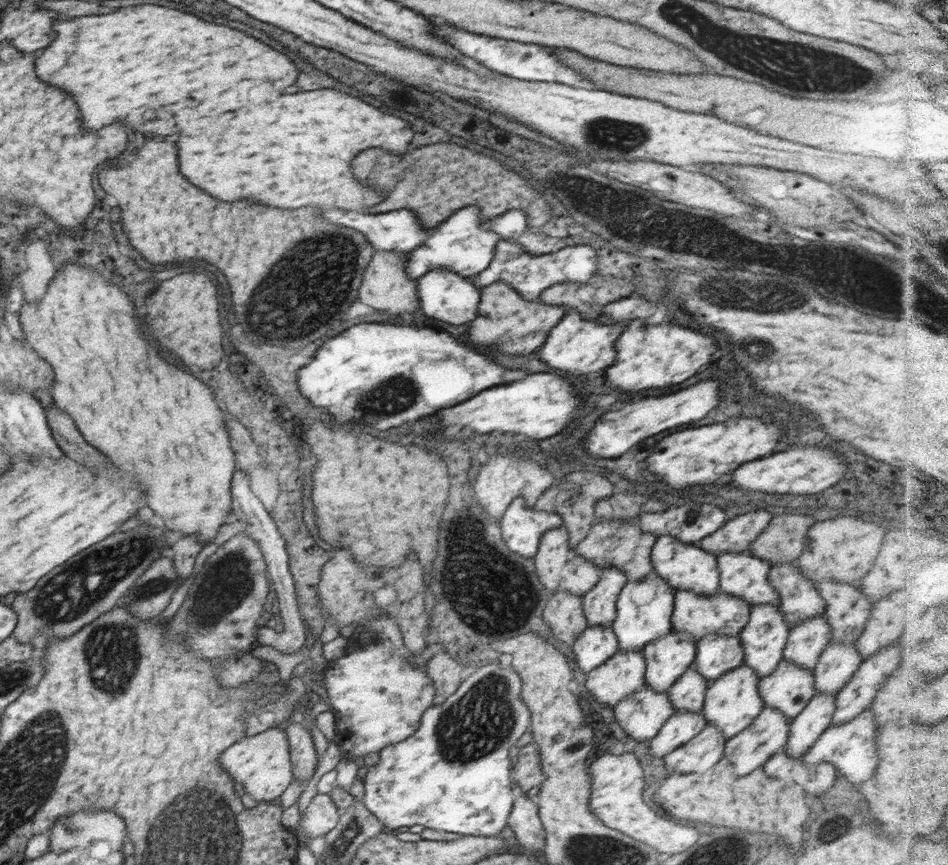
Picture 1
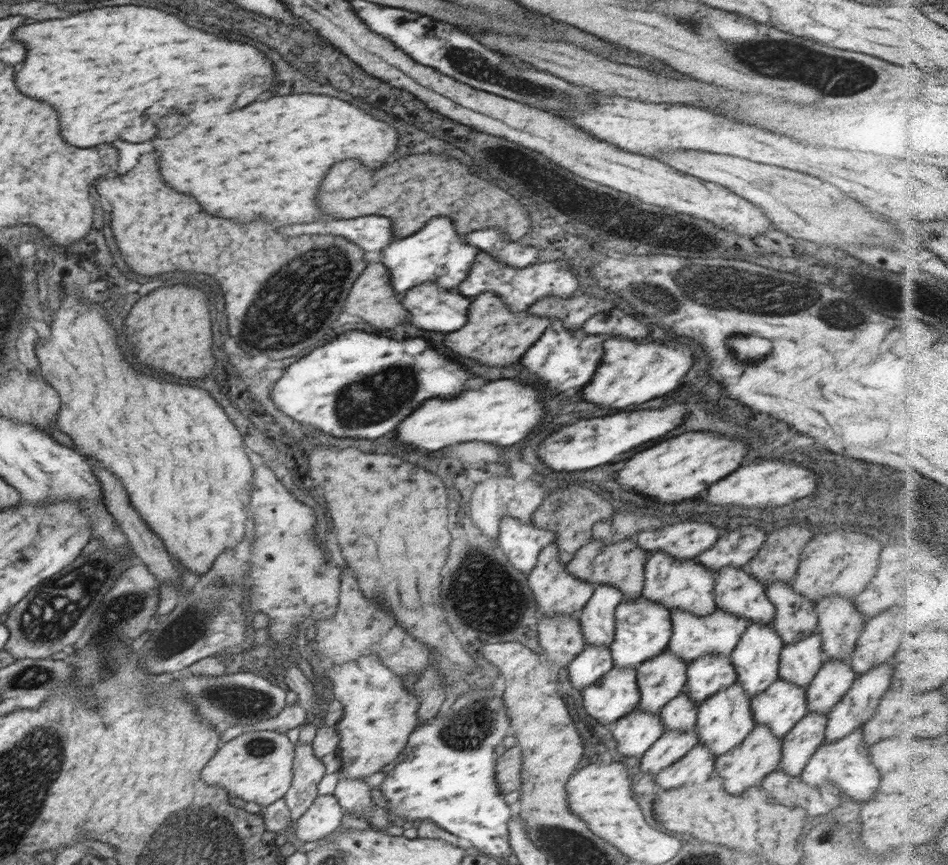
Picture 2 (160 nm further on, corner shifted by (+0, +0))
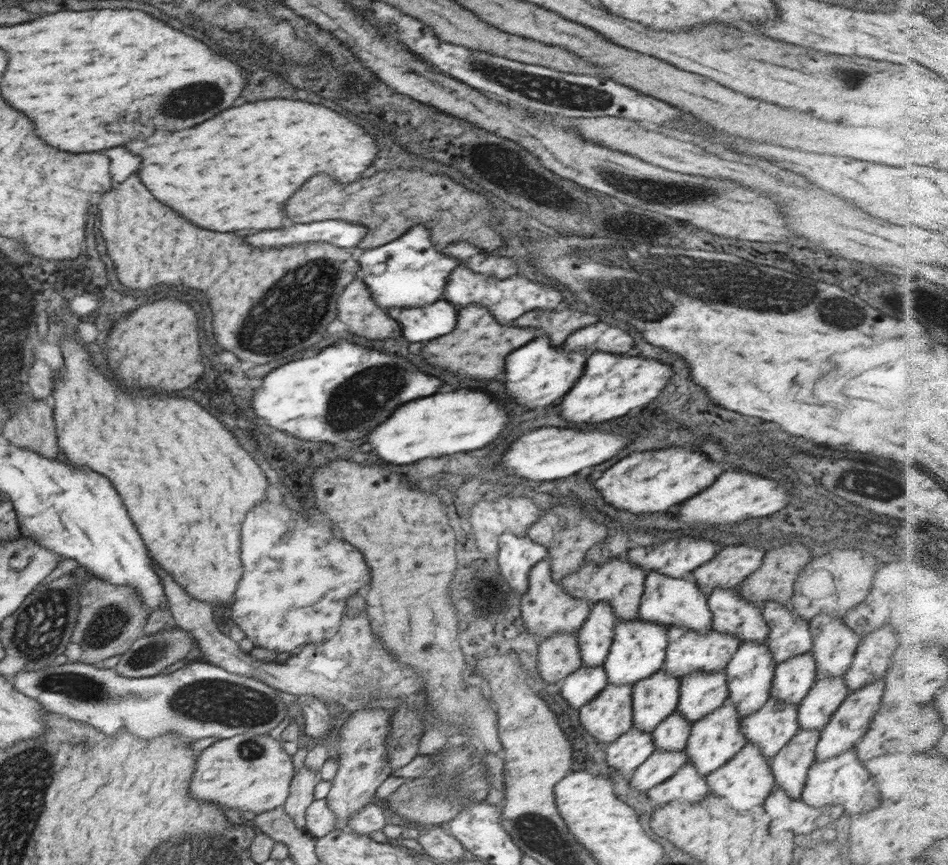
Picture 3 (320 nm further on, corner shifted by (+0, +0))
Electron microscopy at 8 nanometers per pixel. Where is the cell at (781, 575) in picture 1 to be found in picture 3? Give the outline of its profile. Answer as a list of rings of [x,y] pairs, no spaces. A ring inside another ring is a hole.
[[[767,601],[762,608],[764,621],[769,628],[766,644],[776,665],[811,651],[810,622],[792,613],[789,603],[780,605],[776,601]]]

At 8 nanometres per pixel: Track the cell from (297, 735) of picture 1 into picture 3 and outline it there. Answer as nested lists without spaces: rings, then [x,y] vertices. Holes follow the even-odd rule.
[[[304,766],[291,780],[288,798],[283,804],[284,812],[293,820],[296,828],[304,830],[306,809],[314,802],[314,789],[320,781],[318,770]]]

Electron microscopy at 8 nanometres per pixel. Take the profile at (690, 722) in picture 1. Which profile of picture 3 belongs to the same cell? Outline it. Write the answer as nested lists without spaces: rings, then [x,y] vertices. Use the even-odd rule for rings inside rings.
[[[685,750],[652,753],[638,768],[630,780],[630,786],[638,792],[647,792],[657,784],[674,776],[687,762]]]

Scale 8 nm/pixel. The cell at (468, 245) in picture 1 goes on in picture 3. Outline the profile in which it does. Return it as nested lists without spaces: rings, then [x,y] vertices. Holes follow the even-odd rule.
[[[422,224],[414,225],[402,236],[388,244],[379,245],[378,248],[370,248],[357,253],[357,261],[360,265],[358,278],[363,279],[364,284],[369,288],[373,301],[377,302],[382,308],[392,310],[394,308],[420,308],[427,304],[432,304],[441,299],[445,291],[450,273],[462,264],[458,258],[450,257],[437,244],[431,242],[430,226]]]

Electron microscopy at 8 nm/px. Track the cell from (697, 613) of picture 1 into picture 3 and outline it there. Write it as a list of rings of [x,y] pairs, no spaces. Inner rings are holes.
[[[670,627],[667,637],[669,644],[662,669],[669,673],[670,676],[675,676],[678,679],[691,672],[718,672],[723,670],[730,663],[732,656],[737,652],[741,644],[740,639],[733,634],[718,632],[713,629],[708,632],[696,632],[682,627]]]

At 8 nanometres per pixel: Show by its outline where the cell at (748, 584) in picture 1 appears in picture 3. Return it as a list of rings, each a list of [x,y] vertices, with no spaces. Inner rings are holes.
[[[716,588],[708,596],[708,607],[712,613],[712,629],[726,634],[733,634],[742,642],[757,642],[763,644],[769,633],[768,625],[762,615],[762,604],[746,601],[738,590]]]

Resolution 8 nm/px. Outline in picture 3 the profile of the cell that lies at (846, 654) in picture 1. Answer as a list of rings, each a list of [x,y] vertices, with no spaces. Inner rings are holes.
[[[844,676],[817,679],[808,694],[798,704],[797,719],[800,730],[824,729],[849,694]]]

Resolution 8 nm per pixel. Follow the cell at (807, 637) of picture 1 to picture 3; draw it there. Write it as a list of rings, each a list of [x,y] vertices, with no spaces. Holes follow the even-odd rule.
[[[811,651],[791,657],[776,665],[771,696],[781,702],[799,704],[816,681],[816,661]]]

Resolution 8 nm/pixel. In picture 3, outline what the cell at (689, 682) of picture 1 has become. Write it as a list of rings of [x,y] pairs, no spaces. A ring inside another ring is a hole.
[[[677,709],[651,733],[655,744],[655,751],[678,752],[685,750],[690,736],[690,721],[686,720]]]

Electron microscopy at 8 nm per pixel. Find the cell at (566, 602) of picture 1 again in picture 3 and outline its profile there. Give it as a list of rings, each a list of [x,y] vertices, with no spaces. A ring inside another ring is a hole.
[[[559,632],[539,642],[538,679],[545,688],[566,678],[582,666],[577,637]]]

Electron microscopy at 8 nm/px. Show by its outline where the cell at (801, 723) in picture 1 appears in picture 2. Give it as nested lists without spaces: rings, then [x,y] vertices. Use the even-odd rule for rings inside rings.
[[[808,712],[781,740],[779,770],[790,776],[801,776],[810,757],[824,743],[827,715]]]

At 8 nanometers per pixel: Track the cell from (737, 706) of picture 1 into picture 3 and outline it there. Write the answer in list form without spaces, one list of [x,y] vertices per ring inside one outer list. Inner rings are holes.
[[[728,699],[720,708],[698,720],[698,723],[691,724],[685,753],[687,761],[695,766],[697,773],[707,777],[732,760],[747,743],[746,737],[742,734],[740,716],[736,712],[734,703]]]

